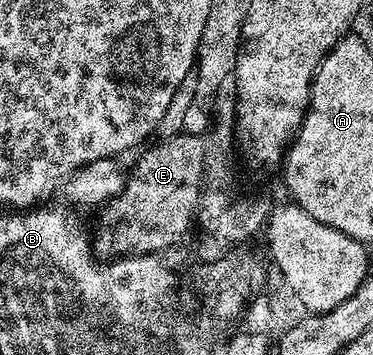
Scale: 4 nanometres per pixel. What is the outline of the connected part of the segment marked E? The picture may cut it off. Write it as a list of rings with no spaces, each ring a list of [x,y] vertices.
[[[180,133],[158,142],[150,151],[140,152],[137,172],[126,178],[124,189],[100,212],[101,228],[97,235],[95,231],[95,243],[109,254],[106,256],[161,253],[157,251],[175,246],[188,233],[189,226],[194,226],[206,182],[206,140],[200,135]]]

